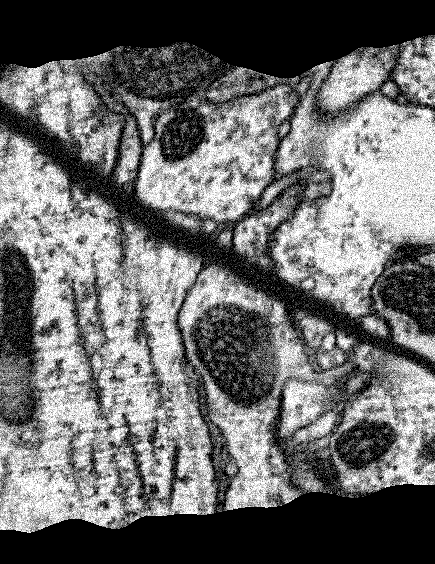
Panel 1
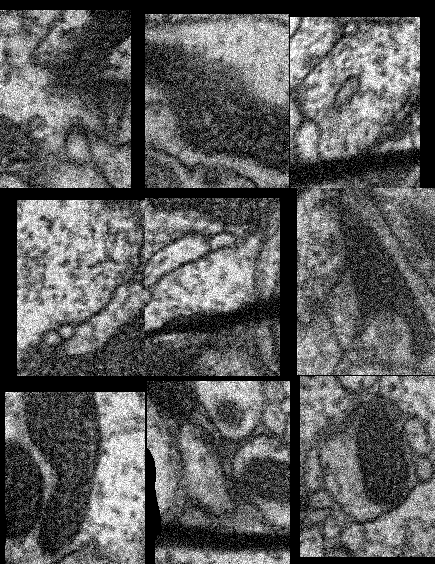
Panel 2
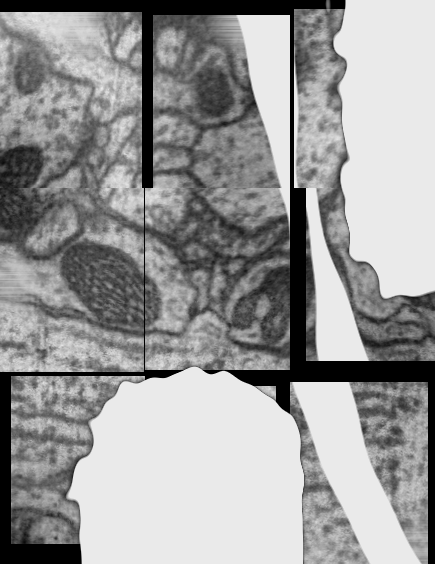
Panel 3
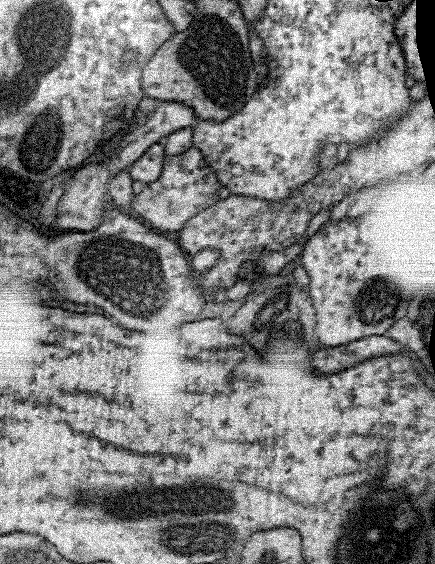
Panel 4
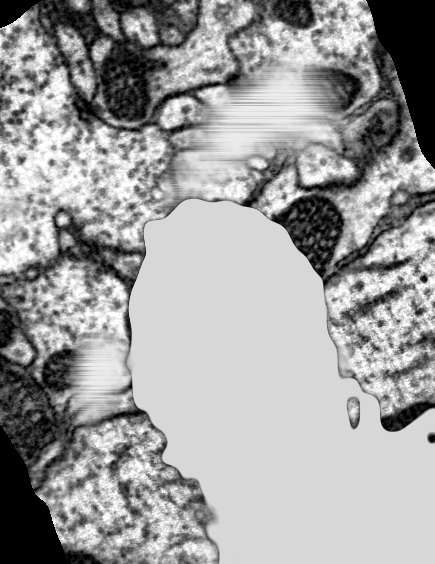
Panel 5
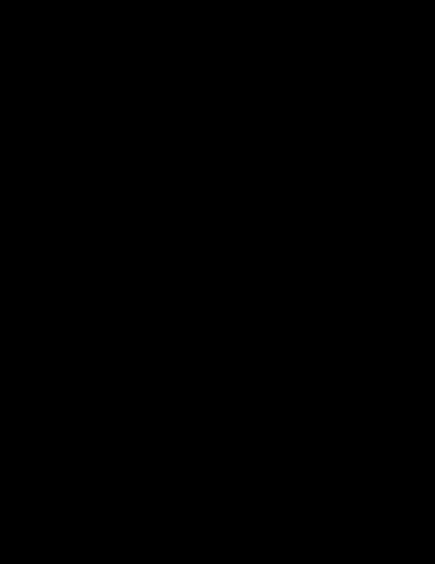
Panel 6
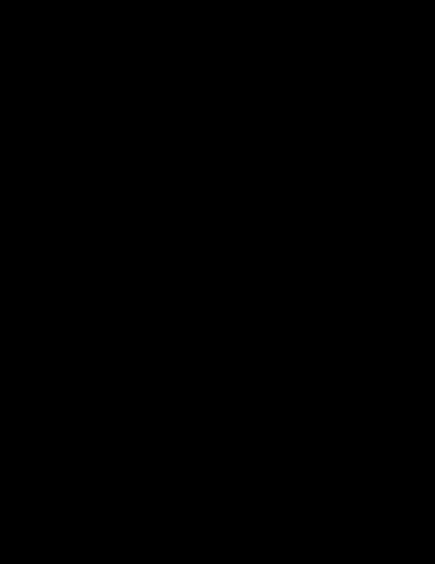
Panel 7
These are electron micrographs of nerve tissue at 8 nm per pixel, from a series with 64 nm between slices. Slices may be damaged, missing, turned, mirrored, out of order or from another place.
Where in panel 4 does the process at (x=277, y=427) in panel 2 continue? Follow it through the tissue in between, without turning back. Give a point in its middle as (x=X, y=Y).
(x=120, y=190)

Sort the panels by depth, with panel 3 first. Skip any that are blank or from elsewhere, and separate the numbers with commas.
3, 5, 1, 4, 2

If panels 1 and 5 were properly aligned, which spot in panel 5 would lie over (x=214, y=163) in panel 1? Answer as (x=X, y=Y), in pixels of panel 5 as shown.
(x=84, y=325)

